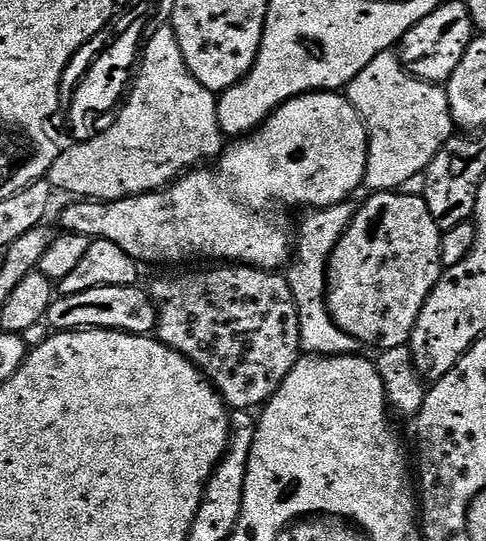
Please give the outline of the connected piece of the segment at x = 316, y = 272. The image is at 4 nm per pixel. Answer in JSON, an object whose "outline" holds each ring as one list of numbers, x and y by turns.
{"outline":[[349,203,326,205,323,209,306,212,301,226,295,229,295,260,288,266,287,276,299,311,301,348,309,355,338,357,344,353,357,353,359,349,357,338,334,321,325,302,325,270,329,268,329,257,335,251,339,239,353,222,355,209,351,206]]}

